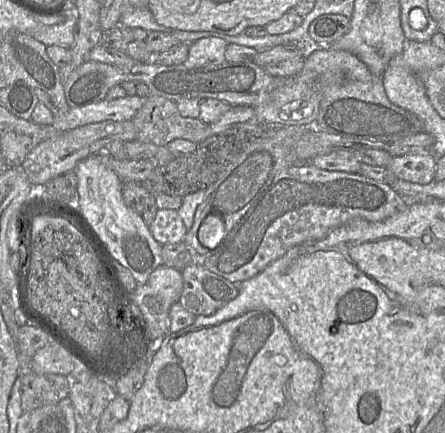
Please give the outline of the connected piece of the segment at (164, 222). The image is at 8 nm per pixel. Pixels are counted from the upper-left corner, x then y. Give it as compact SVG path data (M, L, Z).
M158 209L149 228L160 245L182 242L187 232L180 215L172 209Z

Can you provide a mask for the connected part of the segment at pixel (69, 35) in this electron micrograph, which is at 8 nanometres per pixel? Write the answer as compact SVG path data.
M75 5L63 12L64 19L61 23L45 26L40 25L33 31L31 37L47 46L60 46L70 49L74 43L74 29L77 23Z

